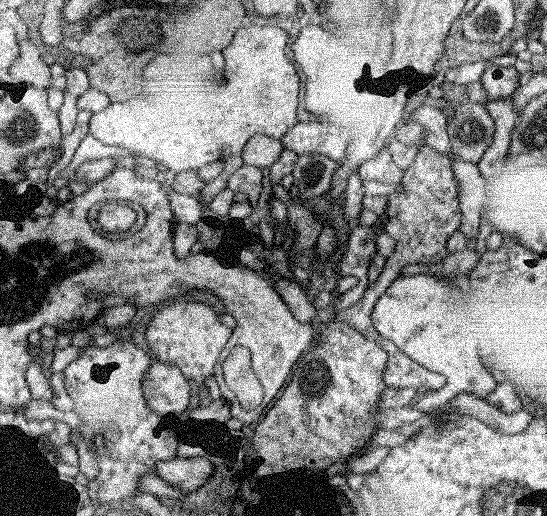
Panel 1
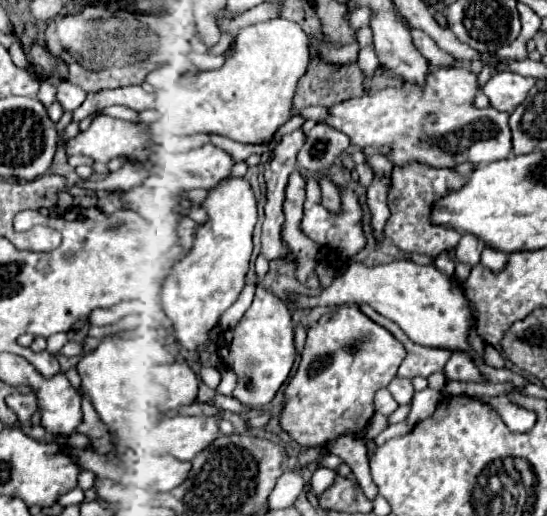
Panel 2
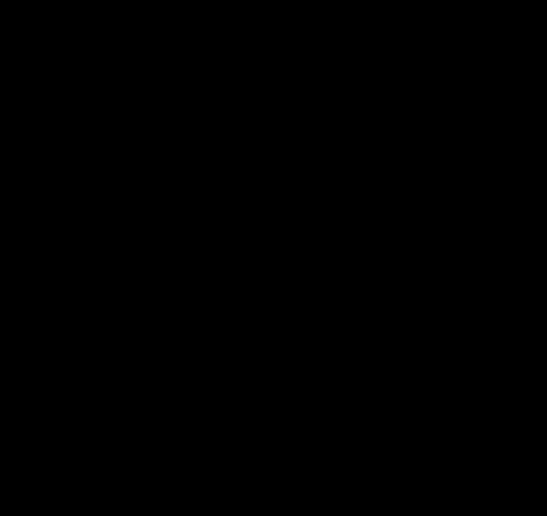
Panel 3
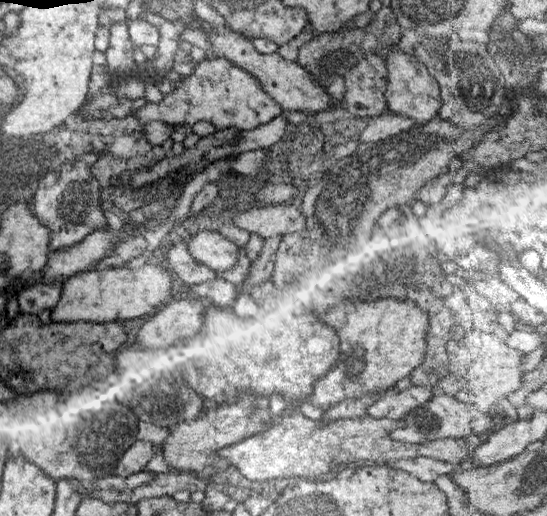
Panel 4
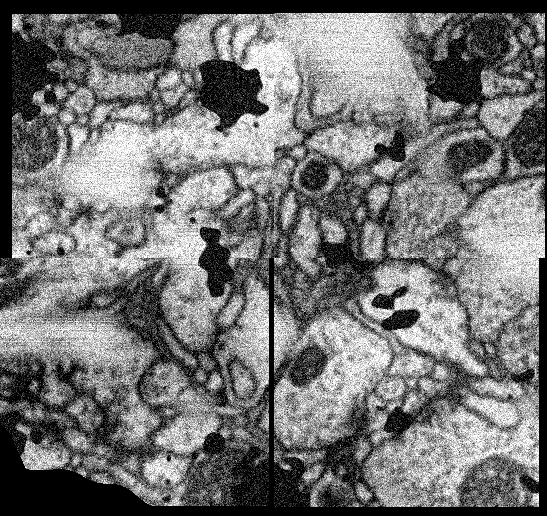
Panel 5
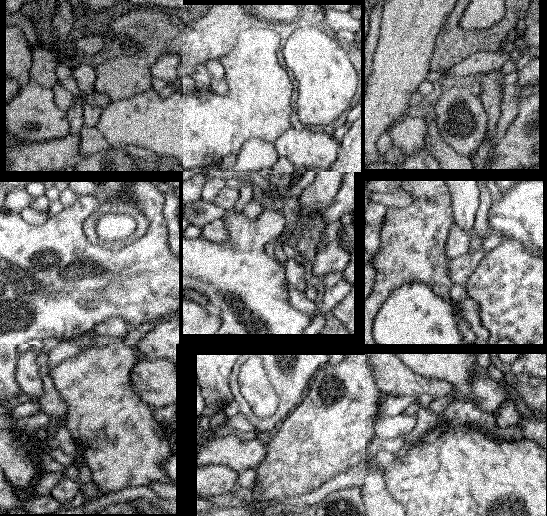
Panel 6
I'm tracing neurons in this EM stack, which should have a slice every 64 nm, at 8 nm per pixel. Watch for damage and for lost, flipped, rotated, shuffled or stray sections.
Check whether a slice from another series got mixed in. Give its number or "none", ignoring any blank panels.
4

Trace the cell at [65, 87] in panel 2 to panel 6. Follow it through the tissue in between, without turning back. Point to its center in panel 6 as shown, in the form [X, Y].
[84, 76]

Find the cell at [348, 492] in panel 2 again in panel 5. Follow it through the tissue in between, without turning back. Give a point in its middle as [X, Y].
[330, 500]

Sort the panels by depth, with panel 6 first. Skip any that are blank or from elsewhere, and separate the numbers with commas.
6, 1, 5, 2

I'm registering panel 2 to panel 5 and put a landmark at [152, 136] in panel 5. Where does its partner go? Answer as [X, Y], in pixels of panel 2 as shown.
[143, 132]

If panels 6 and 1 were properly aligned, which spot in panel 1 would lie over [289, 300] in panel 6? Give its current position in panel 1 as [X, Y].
[300, 311]

